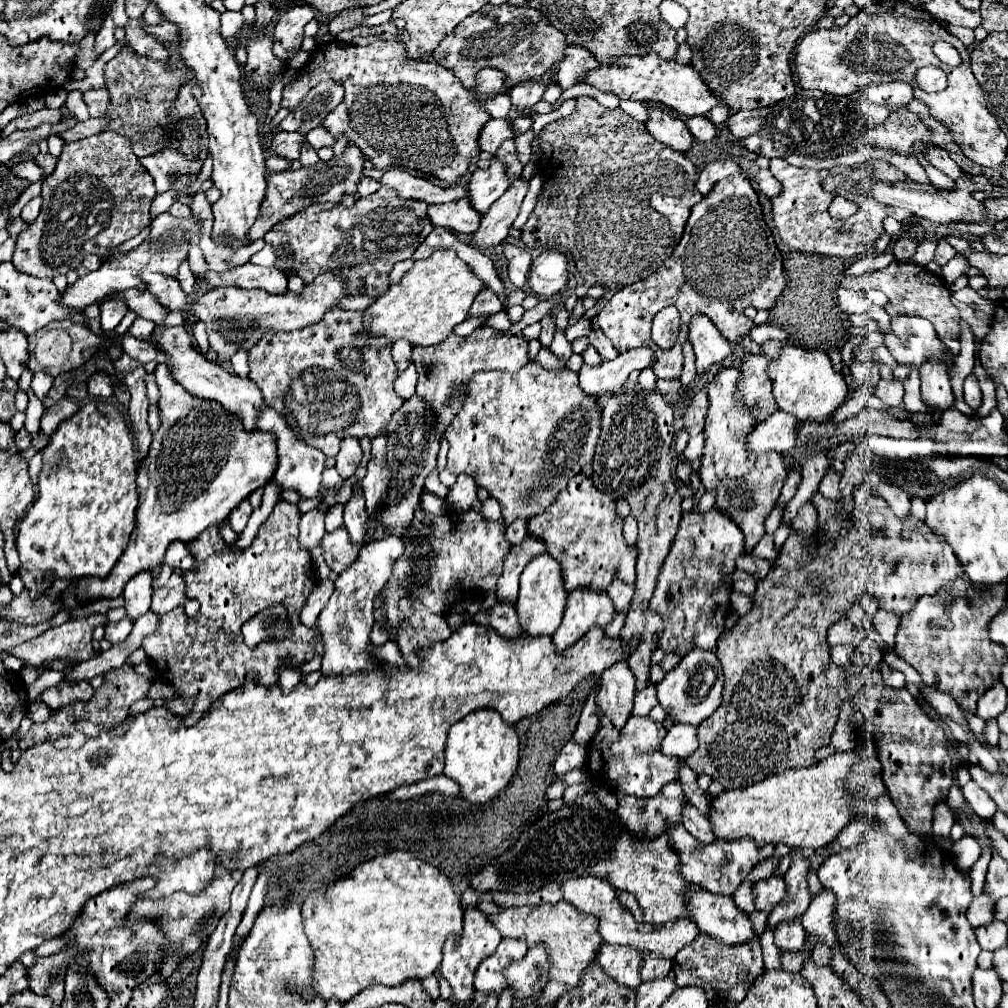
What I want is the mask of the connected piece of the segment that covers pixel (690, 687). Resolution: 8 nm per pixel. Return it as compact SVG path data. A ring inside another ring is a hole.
M693 649L685 655L675 669L671 669L661 683L657 683L657 699L663 705L667 717L675 723L687 723L697 727L705 721L721 703L721 689L723 689L723 671L715 651Z

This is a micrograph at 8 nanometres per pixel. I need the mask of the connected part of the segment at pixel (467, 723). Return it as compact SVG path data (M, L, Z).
M477 709L477 713L463 717L451 727L445 749L443 773L459 783L463 799L467 799L469 803L487 803L503 787L507 787L511 777L515 775L519 749L521 745L515 725L503 721L503 717L497 711Z

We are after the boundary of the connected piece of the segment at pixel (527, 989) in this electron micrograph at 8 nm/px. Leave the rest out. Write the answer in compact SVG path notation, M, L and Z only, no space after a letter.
M541 941L529 947L525 959L505 967L507 989L513 991L513 1005L525 1005L525 1001L547 985L549 977L549 955Z

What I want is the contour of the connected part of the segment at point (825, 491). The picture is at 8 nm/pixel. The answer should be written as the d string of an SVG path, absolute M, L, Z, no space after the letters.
M831 463L823 481L819 483L819 493L827 499L841 499L841 489L839 489L839 479L843 475L843 463Z

